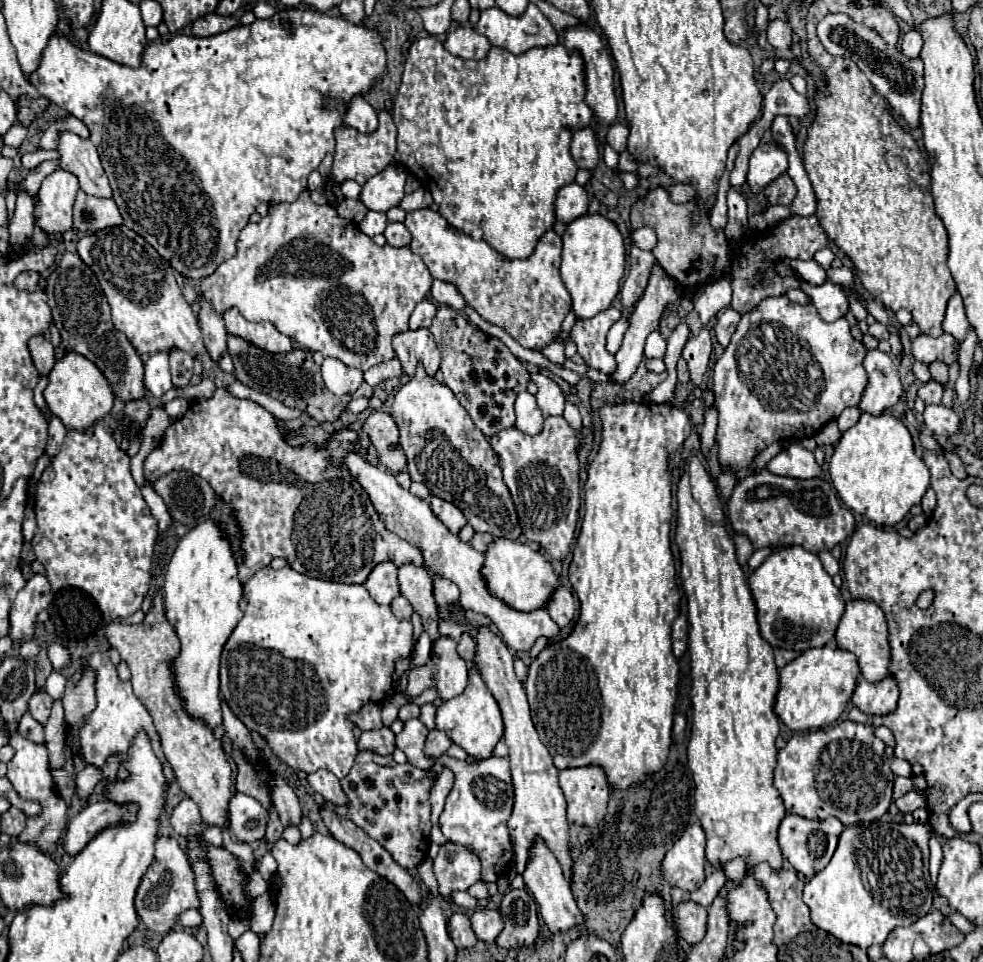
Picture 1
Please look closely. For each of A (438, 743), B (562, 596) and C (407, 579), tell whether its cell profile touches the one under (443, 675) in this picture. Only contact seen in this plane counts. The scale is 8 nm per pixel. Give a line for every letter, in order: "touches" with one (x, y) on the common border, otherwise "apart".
A: apart
B: apart
C: touches (439, 631)

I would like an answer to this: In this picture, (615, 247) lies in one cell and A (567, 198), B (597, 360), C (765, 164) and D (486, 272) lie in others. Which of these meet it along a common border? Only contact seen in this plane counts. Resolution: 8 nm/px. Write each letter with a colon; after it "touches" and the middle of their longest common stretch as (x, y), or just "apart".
A: touches (575, 219)
B: touches (594, 315)
C: apart
D: touches (560, 273)

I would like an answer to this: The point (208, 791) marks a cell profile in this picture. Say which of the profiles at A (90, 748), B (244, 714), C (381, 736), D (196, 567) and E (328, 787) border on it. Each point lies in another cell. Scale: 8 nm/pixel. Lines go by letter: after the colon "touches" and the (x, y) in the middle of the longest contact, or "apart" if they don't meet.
A: touches (154, 728)
B: apart
C: apart
D: touches (173, 666)
E: apart

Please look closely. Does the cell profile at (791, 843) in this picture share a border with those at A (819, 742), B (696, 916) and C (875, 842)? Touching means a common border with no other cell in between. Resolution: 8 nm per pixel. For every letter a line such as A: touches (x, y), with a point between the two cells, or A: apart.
A: touches (818, 819)
B: apart
C: touches (831, 856)

